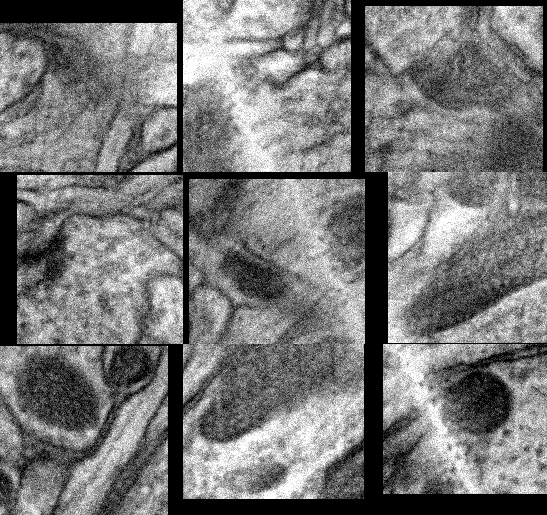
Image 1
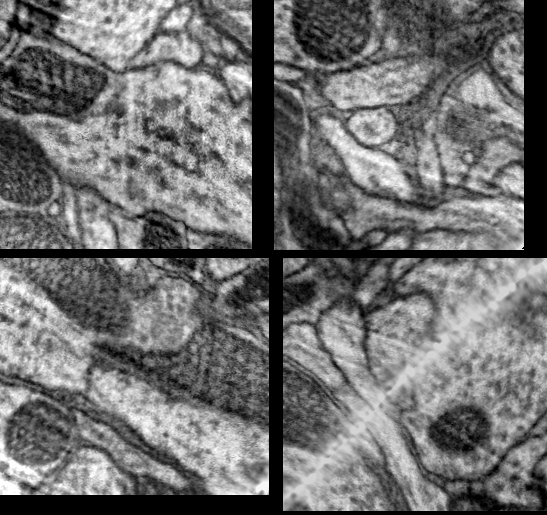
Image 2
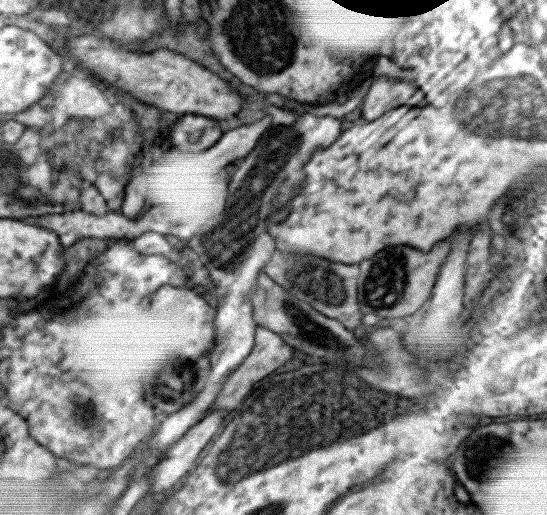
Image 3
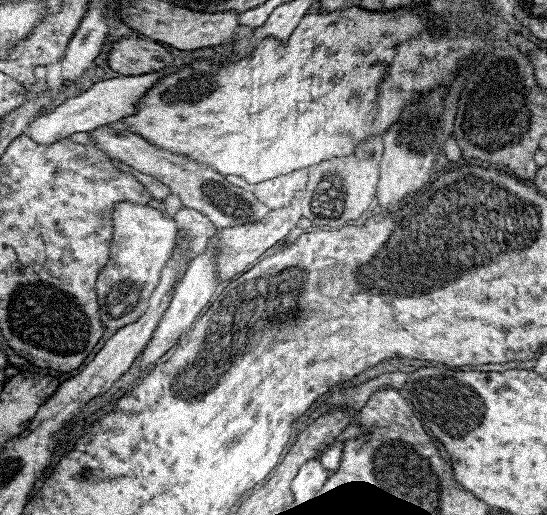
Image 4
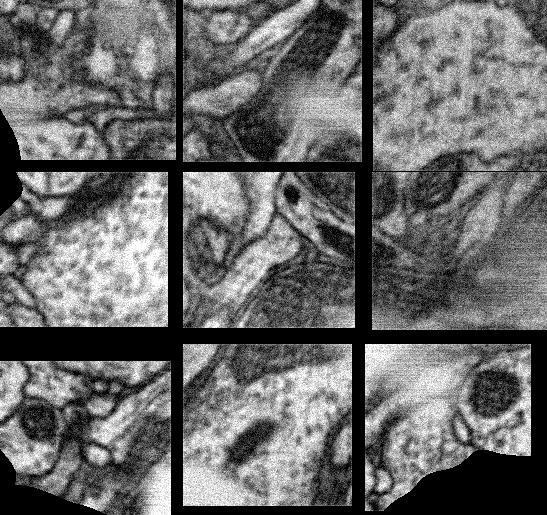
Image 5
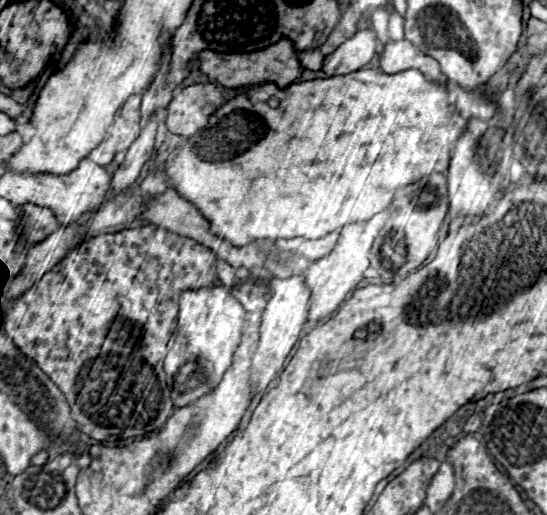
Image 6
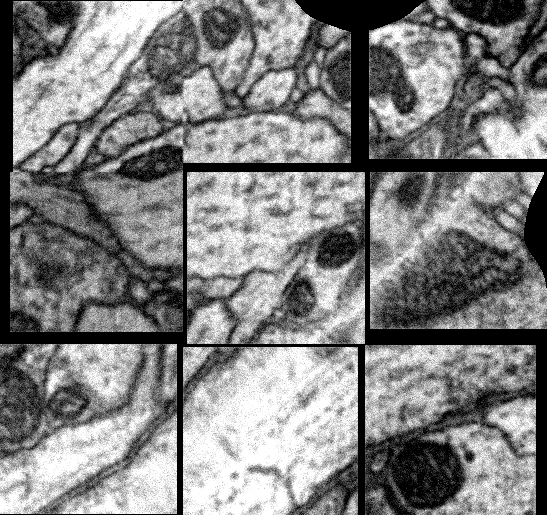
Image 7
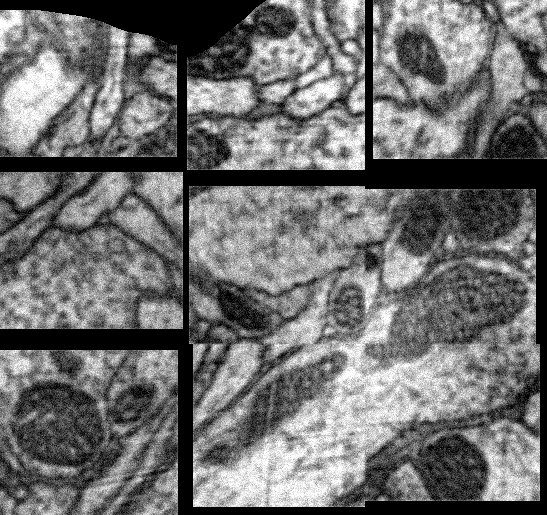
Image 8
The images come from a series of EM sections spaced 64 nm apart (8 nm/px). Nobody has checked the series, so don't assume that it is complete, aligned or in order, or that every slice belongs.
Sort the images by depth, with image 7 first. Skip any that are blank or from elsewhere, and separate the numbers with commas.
7, 6, 8, 4, 1, 2, 3, 5

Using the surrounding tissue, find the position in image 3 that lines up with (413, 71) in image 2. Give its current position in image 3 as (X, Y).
(160, 74)

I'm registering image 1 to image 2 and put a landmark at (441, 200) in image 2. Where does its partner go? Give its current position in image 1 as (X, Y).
(118, 187)

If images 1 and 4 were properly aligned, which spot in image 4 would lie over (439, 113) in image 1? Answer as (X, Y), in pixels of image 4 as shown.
(430, 49)

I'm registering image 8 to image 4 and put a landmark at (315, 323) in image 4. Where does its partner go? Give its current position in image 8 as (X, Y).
(359, 408)

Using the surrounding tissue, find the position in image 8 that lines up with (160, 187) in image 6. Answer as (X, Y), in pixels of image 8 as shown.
(114, 190)

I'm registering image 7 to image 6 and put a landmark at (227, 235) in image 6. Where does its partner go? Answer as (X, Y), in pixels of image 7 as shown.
(141, 249)

